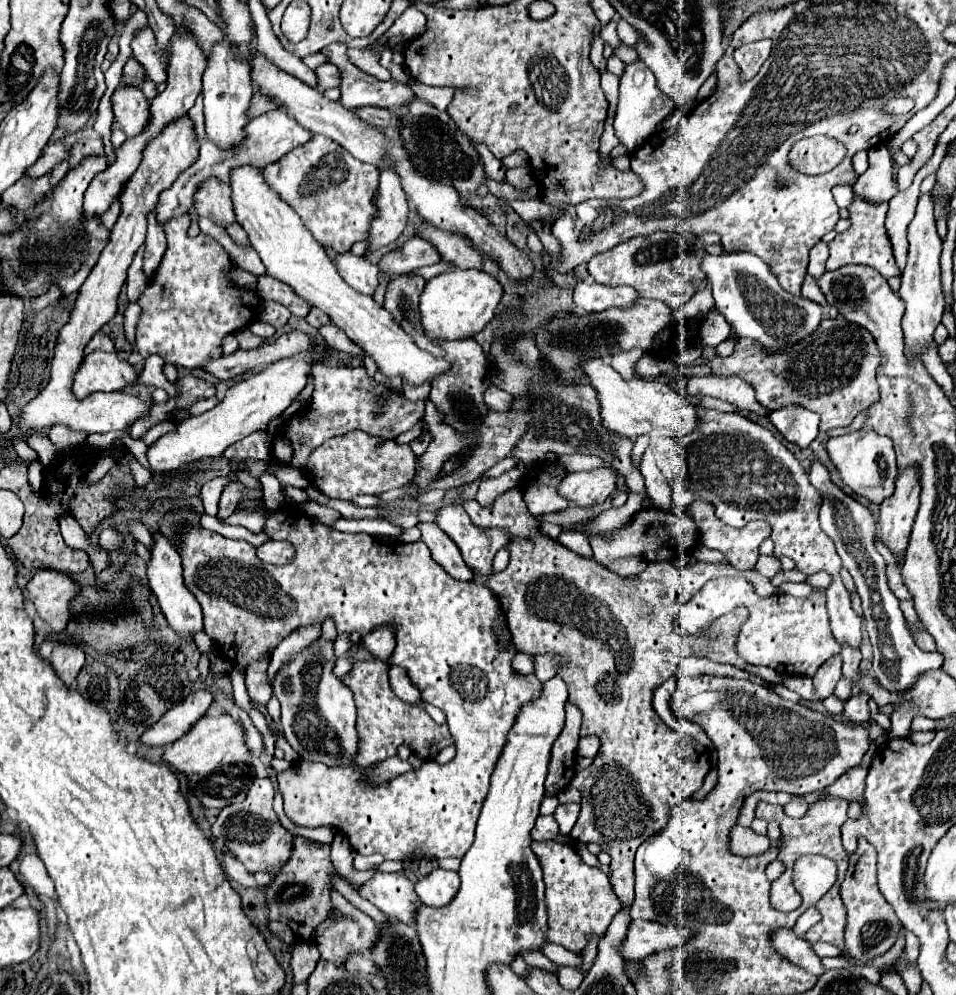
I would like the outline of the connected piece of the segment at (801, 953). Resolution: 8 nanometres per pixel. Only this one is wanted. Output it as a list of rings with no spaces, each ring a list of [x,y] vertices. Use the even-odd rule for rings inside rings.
[[[793,930],[775,932],[775,936],[771,936],[771,942],[773,942],[773,948],[781,956],[785,956],[789,962],[801,966],[815,978],[821,978],[825,974],[825,968],[821,966],[819,956],[813,952],[813,946],[807,940],[795,936]]]

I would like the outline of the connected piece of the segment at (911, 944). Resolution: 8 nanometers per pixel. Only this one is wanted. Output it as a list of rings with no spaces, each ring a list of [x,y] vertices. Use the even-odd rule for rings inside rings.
[[[907,932],[905,936],[907,936],[905,956],[907,956],[909,962],[915,962],[917,960],[917,954],[919,954],[919,940],[915,940],[915,936],[911,936],[911,932]]]

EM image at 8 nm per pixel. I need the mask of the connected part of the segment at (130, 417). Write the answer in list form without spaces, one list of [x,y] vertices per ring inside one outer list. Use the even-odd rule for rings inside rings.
[[[183,116],[163,128],[163,132],[145,148],[143,160],[137,168],[137,172],[129,178],[127,188],[121,196],[121,216],[115,222],[111,230],[111,240],[105,246],[105,250],[99,256],[99,262],[91,270],[89,278],[79,290],[77,304],[71,312],[71,320],[63,326],[59,332],[59,340],[55,346],[55,358],[53,358],[53,368],[51,368],[51,380],[45,386],[45,390],[23,408],[21,418],[21,430],[27,432],[31,428],[45,428],[53,424],[65,424],[73,430],[85,430],[87,434],[93,432],[111,432],[111,430],[125,430],[127,426],[135,424],[137,420],[149,416],[149,410],[153,408],[153,400],[141,400],[129,392],[95,392],[87,396],[85,400],[75,400],[71,386],[73,386],[73,376],[81,364],[83,358],[83,348],[87,342],[99,332],[103,324],[107,324],[115,312],[117,312],[117,296],[121,286],[127,280],[127,268],[133,262],[133,256],[137,248],[145,242],[145,232],[147,232],[147,212],[157,206],[159,194],[167,190],[175,178],[189,168],[199,156],[199,142],[193,130],[193,122],[189,116]]]

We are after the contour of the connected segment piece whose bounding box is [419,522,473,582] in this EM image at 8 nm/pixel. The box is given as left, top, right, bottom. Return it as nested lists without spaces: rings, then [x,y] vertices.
[[[421,522],[419,530],[421,530],[421,540],[429,546],[433,558],[449,576],[453,576],[455,580],[463,580],[463,582],[473,580],[473,572],[463,562],[459,548],[437,524]]]

